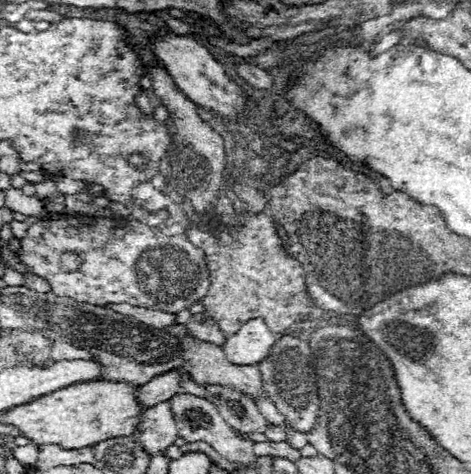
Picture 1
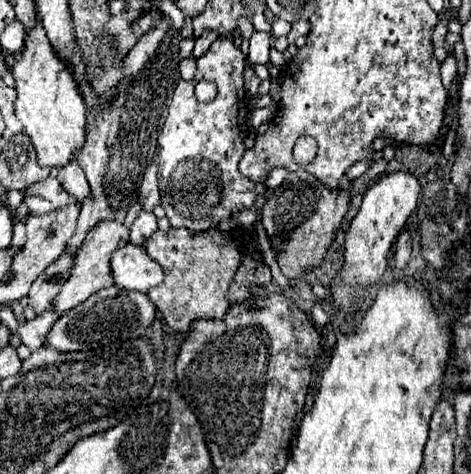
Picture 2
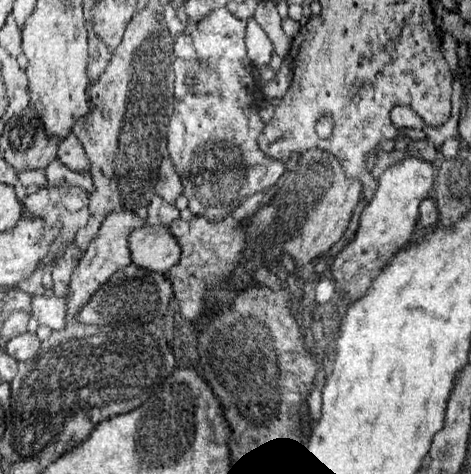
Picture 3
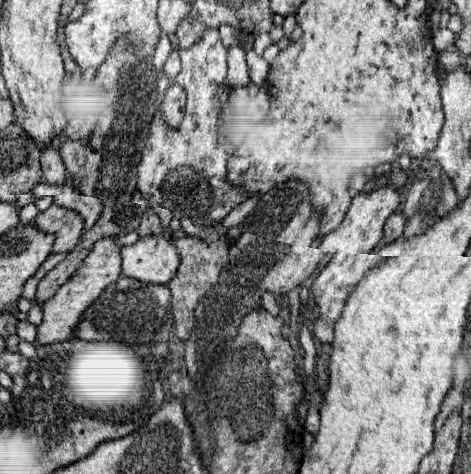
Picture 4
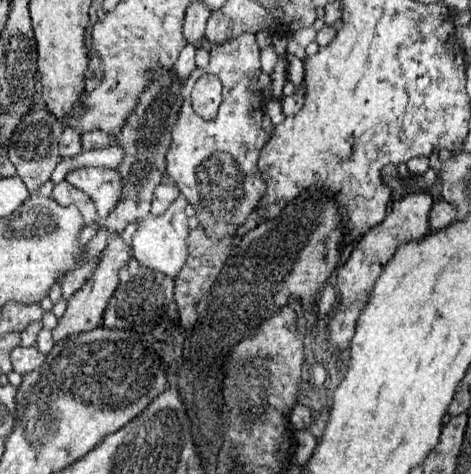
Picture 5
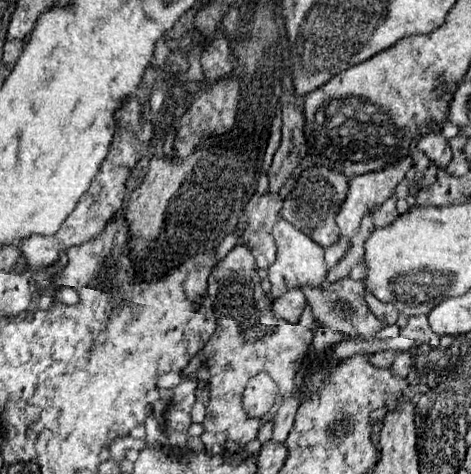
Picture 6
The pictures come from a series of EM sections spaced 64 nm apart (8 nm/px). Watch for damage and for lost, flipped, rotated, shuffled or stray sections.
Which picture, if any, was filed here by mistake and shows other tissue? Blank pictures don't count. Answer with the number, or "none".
none

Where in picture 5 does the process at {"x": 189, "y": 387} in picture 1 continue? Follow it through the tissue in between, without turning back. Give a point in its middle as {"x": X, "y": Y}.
{"x": 147, "y": 137}

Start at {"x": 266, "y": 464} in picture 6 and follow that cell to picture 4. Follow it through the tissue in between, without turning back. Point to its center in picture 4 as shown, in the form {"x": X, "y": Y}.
{"x": 173, "y": 7}

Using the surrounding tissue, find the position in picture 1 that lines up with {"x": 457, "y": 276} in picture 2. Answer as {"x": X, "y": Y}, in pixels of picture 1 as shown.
{"x": 272, "y": 22}

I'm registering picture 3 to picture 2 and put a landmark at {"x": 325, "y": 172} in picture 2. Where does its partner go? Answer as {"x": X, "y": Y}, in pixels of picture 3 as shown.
{"x": 344, "y": 146}

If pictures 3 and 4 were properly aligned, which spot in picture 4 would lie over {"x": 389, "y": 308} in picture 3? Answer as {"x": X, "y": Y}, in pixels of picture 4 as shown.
{"x": 369, "y": 331}

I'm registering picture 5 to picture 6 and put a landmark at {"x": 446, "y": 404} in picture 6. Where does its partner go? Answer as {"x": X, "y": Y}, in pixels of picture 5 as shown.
{"x": 16, "y": 100}

